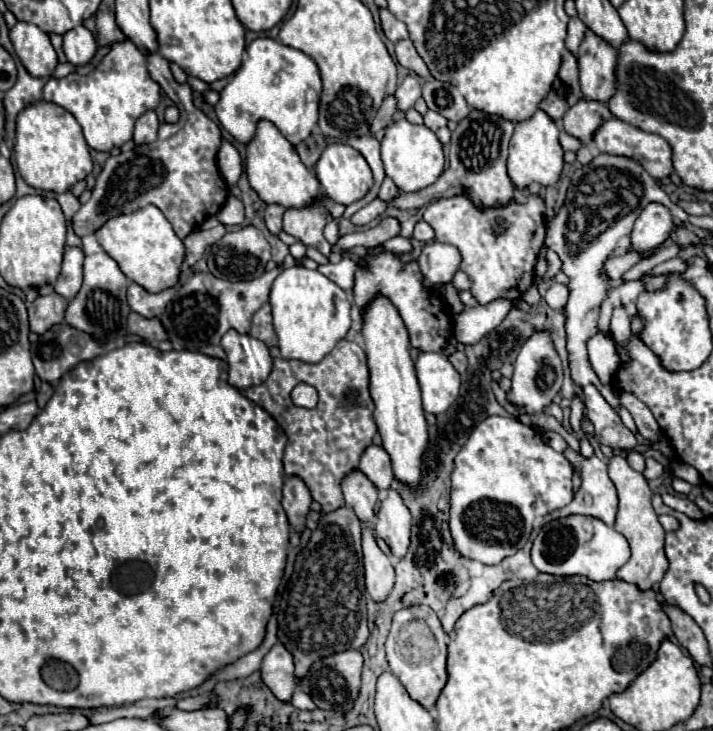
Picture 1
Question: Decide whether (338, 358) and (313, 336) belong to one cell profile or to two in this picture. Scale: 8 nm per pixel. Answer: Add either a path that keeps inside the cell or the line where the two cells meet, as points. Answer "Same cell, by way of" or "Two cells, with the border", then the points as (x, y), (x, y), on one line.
Two cells, with the border (281, 356), (288, 360), (292, 359), (309, 363), (320, 362), (326, 354), (329, 354), (336, 347), (340, 340), (345, 339)

